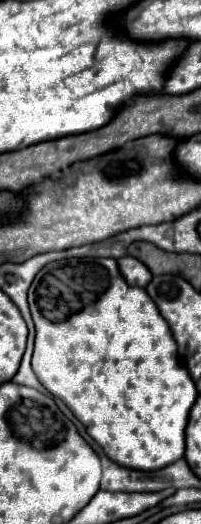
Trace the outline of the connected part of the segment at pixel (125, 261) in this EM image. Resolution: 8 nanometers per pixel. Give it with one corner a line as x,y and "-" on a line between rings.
132,256
120,258
118,260
118,266
120,266
120,272
122,272
122,276
126,278
126,282
130,286
142,286
144,288
152,280
150,270
140,260
136,260

